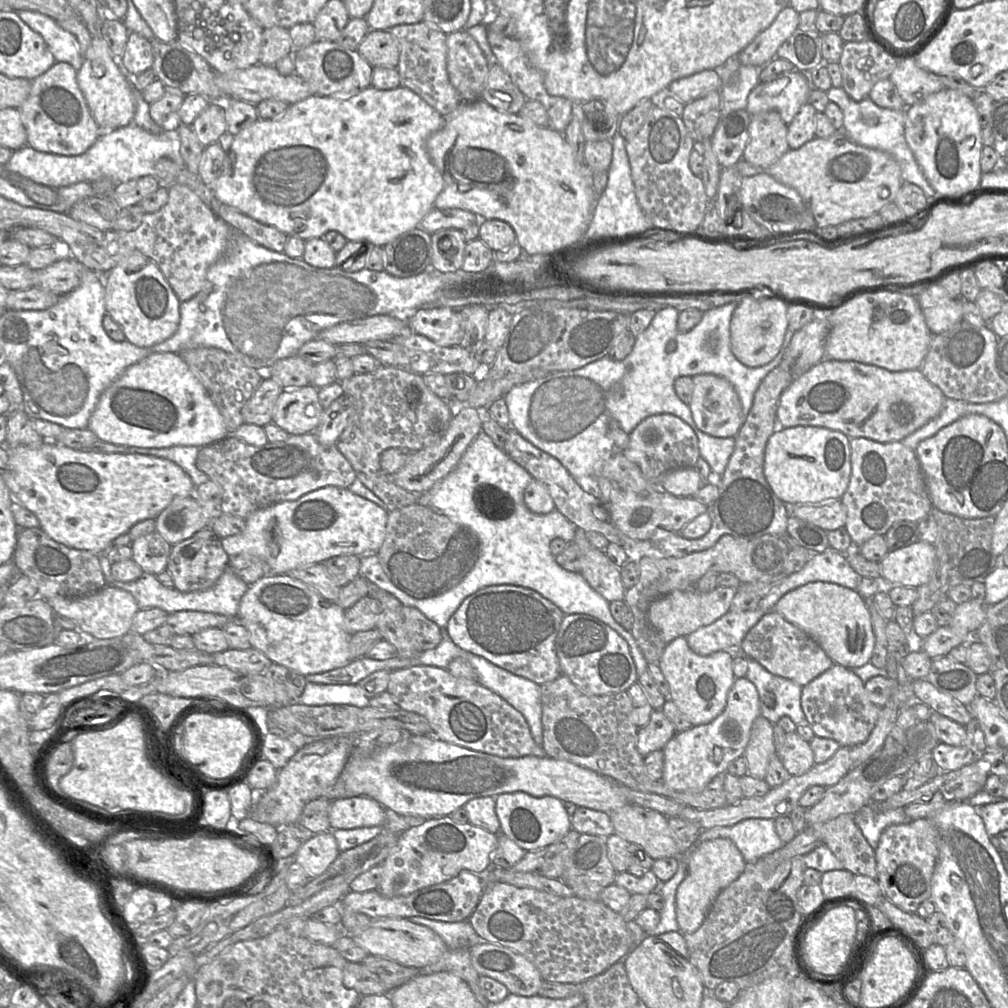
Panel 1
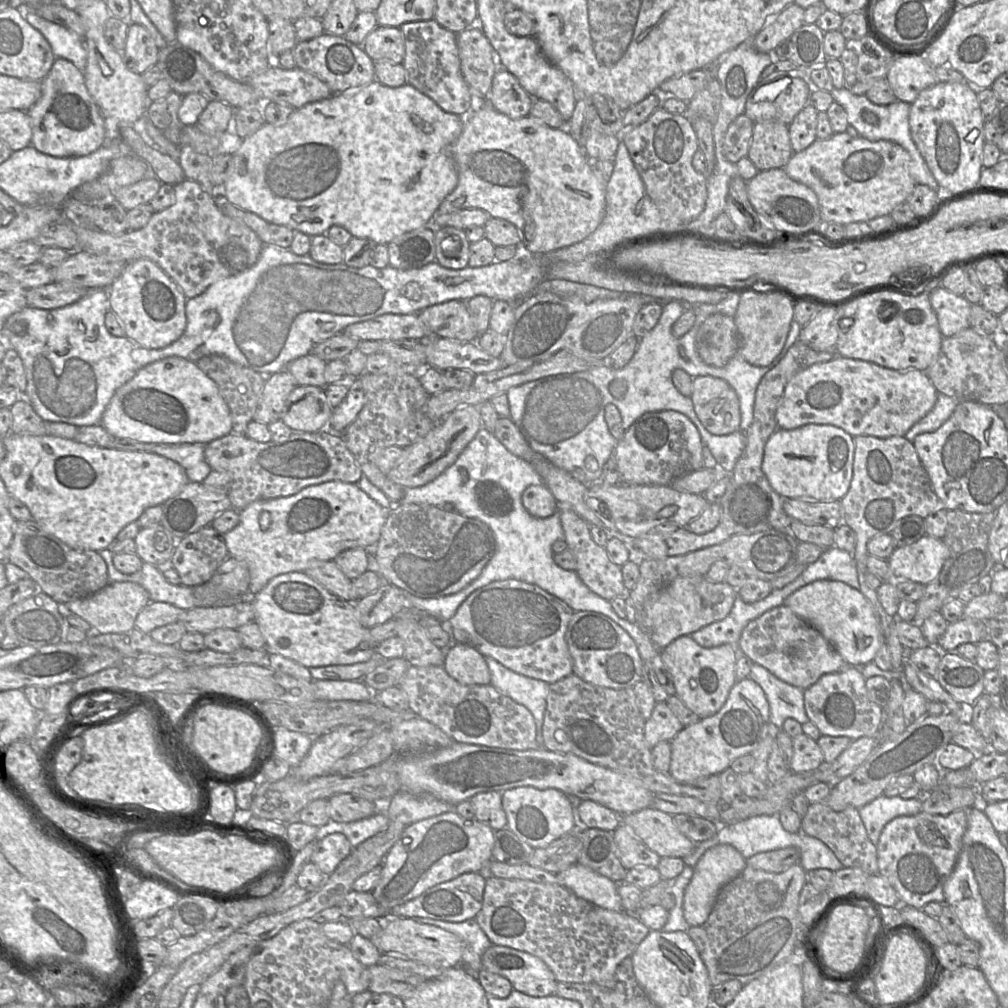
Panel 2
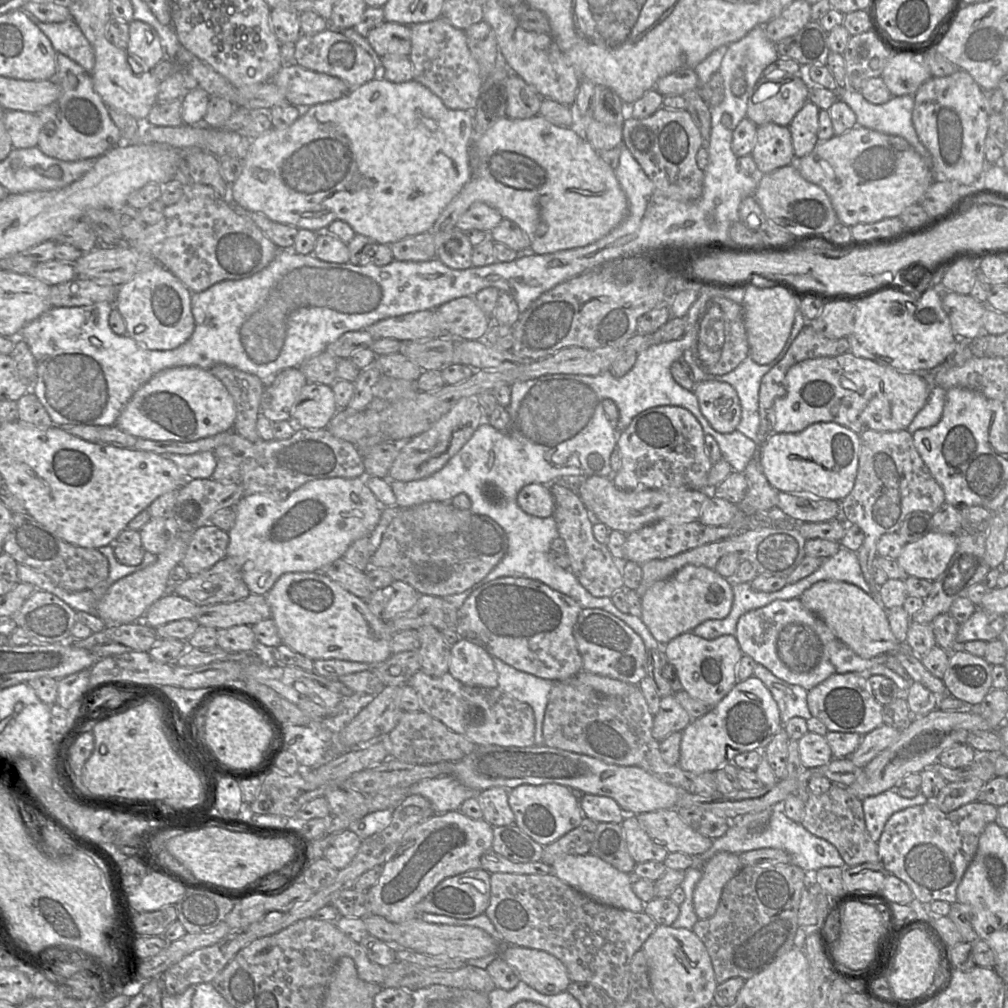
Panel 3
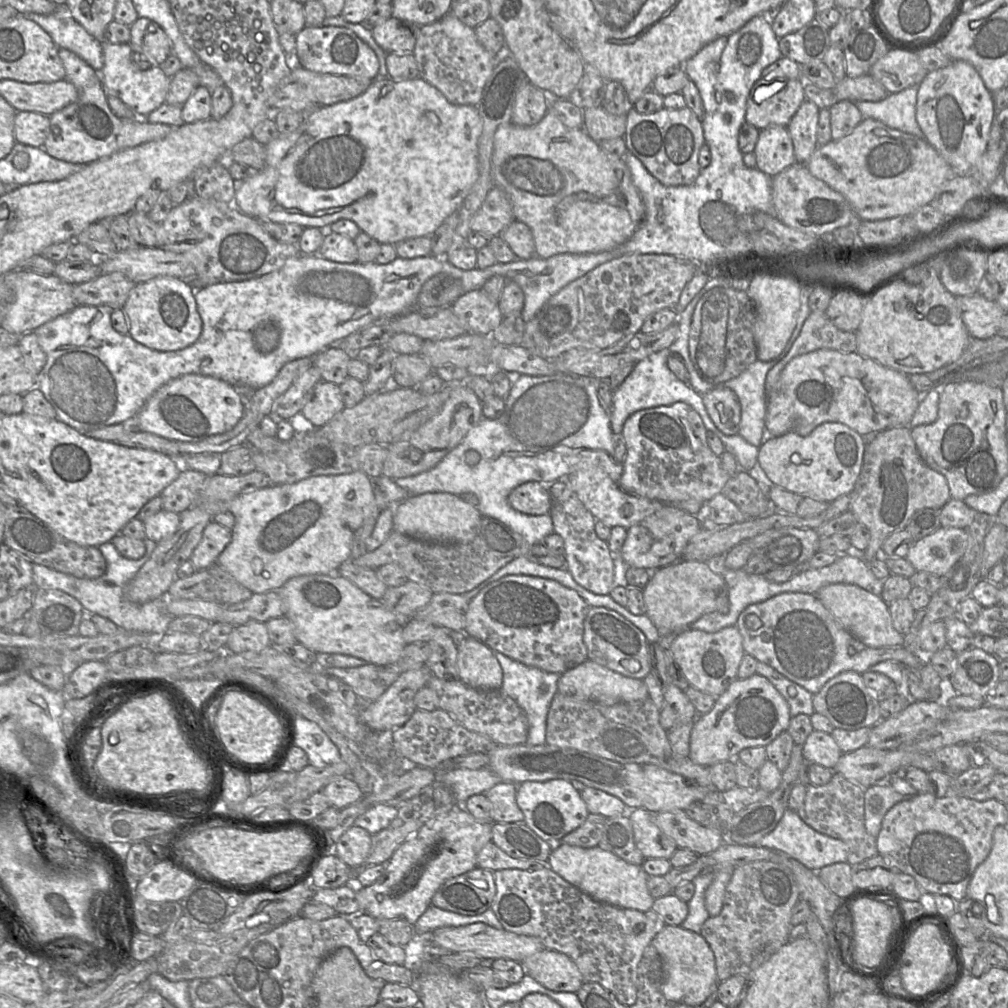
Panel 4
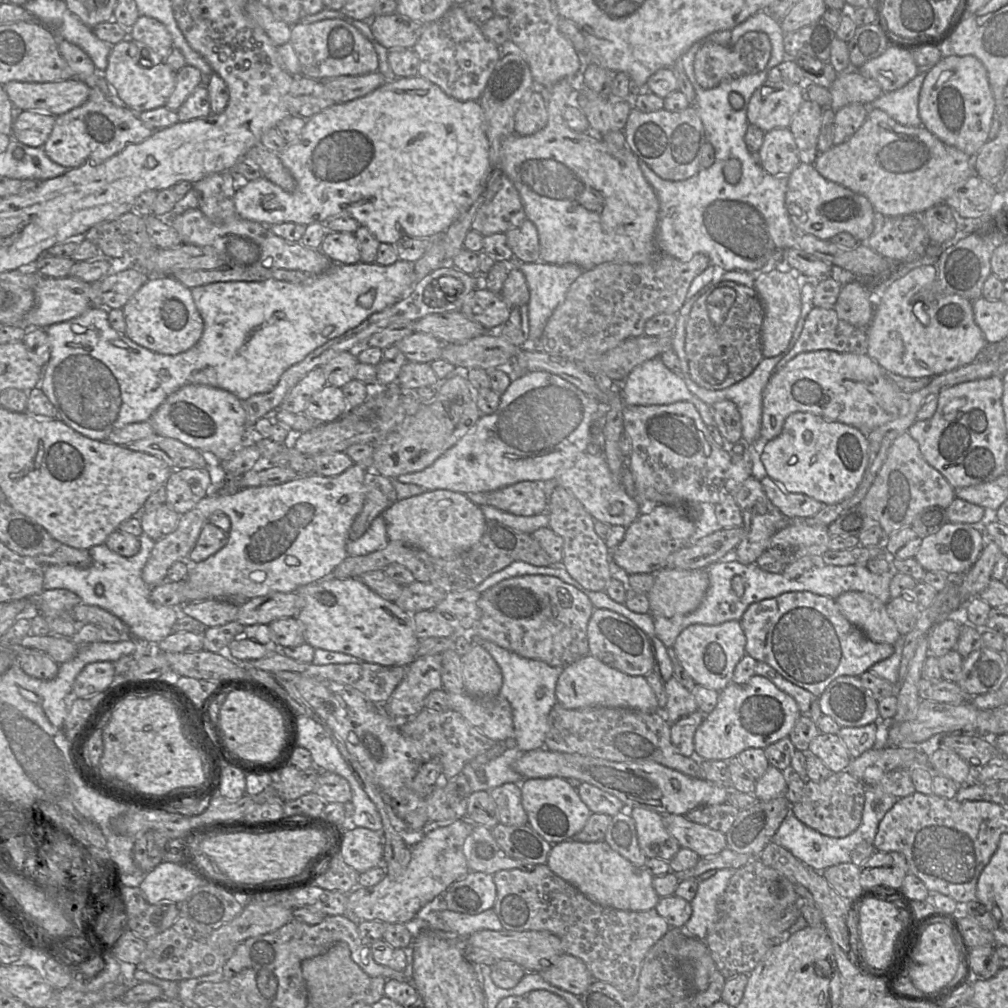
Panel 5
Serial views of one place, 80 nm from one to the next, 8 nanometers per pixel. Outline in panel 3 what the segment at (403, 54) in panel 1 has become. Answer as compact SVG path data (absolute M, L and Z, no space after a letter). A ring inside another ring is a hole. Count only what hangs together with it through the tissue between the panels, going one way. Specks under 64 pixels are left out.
M443 17L413 24L410 30L409 59L413 66L413 80L435 93L446 107L473 112L485 77L468 48L465 31L454 27Z

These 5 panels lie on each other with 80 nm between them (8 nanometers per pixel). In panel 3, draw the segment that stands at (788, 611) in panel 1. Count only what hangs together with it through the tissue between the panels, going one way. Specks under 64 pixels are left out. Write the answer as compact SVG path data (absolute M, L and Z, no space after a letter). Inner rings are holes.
M832 580L819 581L806 589L799 596L799 600L804 608L819 617L841 642L862 658L868 659L887 653L912 652L906 641L900 643L893 635L886 609L871 595L853 584Z

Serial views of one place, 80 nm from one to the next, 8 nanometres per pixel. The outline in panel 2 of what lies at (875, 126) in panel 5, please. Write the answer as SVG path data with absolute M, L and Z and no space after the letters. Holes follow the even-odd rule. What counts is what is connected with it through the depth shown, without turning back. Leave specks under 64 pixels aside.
M849 129L834 133L826 140L816 139L805 150L793 153L783 169L791 179L814 191L823 224L836 223L845 226L890 215L897 205L904 203L917 185L910 174L910 162L909 153L897 143L888 140L870 141Z

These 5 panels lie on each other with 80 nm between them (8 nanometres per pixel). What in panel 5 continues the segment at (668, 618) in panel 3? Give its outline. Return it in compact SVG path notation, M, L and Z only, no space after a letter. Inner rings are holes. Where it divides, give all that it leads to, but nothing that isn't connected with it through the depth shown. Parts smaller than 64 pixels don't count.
M704 568L662 569L654 574L653 587L647 593L649 613L665 618L689 614L701 604L708 586Z

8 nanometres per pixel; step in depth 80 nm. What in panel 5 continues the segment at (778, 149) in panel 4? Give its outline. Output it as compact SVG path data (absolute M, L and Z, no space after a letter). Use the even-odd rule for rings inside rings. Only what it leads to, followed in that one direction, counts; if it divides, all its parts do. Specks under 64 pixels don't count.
M789 128L765 132L759 149L760 165L773 176L789 175L799 164L799 151Z

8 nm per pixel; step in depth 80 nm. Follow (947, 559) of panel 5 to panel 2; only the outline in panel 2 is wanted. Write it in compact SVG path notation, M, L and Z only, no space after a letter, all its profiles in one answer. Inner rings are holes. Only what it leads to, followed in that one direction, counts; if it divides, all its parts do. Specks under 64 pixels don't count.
M924 535L904 547L896 547L888 558L889 568L897 580L927 585L940 573L949 550L941 539Z

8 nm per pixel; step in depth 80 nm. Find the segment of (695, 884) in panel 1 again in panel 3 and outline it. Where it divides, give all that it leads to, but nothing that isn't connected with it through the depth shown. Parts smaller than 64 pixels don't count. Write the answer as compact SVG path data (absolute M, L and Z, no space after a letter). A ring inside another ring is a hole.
M718 852L702 866L702 877L693 893L694 910L699 920L715 914L724 886L742 867L738 854L731 852Z

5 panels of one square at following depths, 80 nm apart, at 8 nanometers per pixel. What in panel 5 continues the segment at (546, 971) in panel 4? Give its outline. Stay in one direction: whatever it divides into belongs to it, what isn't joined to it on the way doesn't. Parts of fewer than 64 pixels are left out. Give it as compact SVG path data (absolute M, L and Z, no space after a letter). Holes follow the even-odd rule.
M562 954L555 963L540 971L539 974L549 984L577 997L594 982L586 964L570 954Z

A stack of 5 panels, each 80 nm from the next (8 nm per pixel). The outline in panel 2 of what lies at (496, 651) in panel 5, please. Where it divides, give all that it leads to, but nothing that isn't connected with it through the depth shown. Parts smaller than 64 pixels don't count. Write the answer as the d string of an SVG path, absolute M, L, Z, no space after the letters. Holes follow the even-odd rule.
M486 657L486 662L491 676L490 685L532 713L536 724L536 740L543 747L542 727L550 684L518 674L493 658Z

